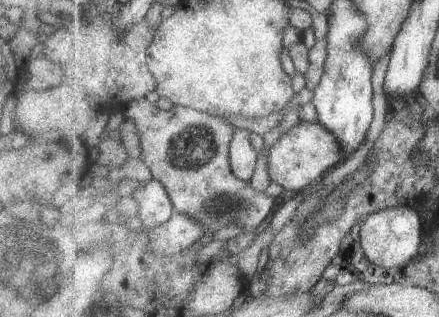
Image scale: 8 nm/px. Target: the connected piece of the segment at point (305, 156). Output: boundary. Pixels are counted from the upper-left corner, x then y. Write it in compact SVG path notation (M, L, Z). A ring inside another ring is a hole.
M302 122L282 135L281 139L269 151L269 175L272 181L283 188L303 192L311 187L311 183L319 183L323 173L345 159L343 145L334 133L327 131L317 122Z

